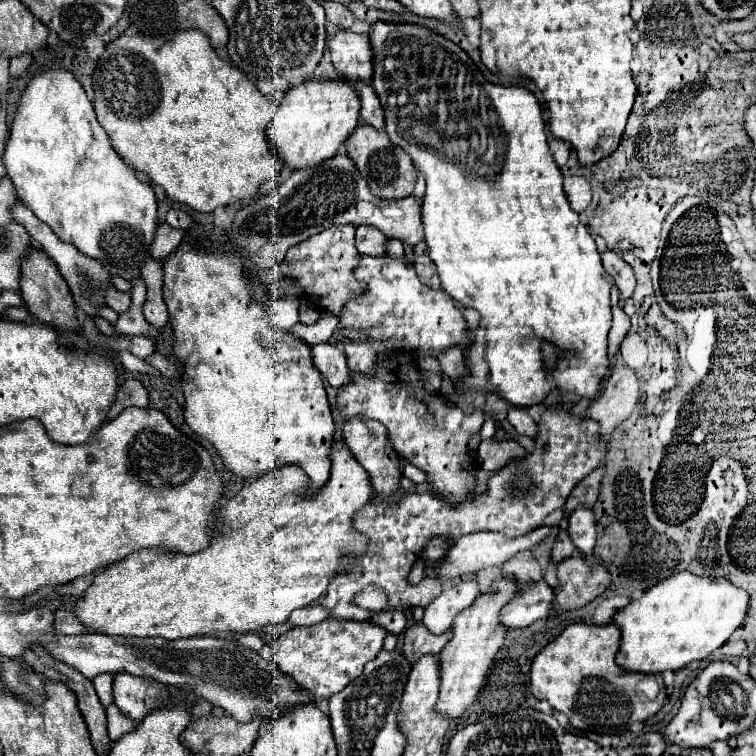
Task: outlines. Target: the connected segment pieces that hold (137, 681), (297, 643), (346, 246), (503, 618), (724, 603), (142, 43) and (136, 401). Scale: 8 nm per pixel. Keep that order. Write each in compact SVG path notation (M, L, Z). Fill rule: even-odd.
M115 674L113 696L117 708L135 722L141 722L149 712L161 708L169 700L167 686L149 678L131 674Z
M323 620L313 626L297 626L285 632L273 646L275 662L281 670L291 676L301 688L311 692L317 698L329 698L331 694L341 692L349 682L361 676L365 662L373 660L383 646L385 630L373 626L371 622L353 622L353 620Z
M333 226L297 246L291 246L281 266L277 266L277 278L295 280L313 304L339 318L343 306L367 290L367 286L353 276L357 266L359 252L355 248L355 226Z
M507 574L515 584L515 596L505 604L501 610L499 622L509 628L527 628L533 622L547 618L553 602L553 590L547 586L545 580L539 582L521 582L513 574Z
M677 572L665 582L649 588L639 600L619 610L613 622L621 628L621 648L617 654L617 664L629 672L641 674L661 674L665 670L681 670L693 660L707 658L713 650L721 648L729 636L743 624L749 610L749 594L743 588L733 586L727 578L701 578L691 572Z
M181 30L173 36L165 36L165 38L149 38L143 34L133 34L133 36L119 36L113 44L109 44L101 56L101 60L95 66L93 72L93 90L95 90L95 114L99 124L107 130L111 144L115 148L115 152L135 170L145 172L153 184L163 186L167 196L173 202L179 204L187 204L197 212L213 212L219 206L229 206L235 204L239 200L245 198L253 198L259 190L261 184L279 178L281 168L283 168L283 160L279 158L277 148L273 148L273 144L269 142L269 122L273 120L273 114L277 110L277 104L269 98L265 98L257 86L235 66L231 66L229 62L221 60L215 50L209 46L209 38L205 38L205 34L201 34L199 30Z
M129 378L119 386L119 390L115 394L115 402L107 412L107 420L113 420L119 412L123 412L129 406L145 408L147 404L149 404L149 398L147 398L147 390L143 388L143 384L135 378Z

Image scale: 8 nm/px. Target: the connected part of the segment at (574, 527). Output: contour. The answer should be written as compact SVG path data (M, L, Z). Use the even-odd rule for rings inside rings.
M575 510L569 516L569 528L567 530L569 530L571 542L581 552L581 556L587 556L593 552L595 538L597 538L593 510Z

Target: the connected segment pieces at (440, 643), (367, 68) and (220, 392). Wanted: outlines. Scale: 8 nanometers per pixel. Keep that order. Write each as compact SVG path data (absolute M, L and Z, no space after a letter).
M417 622L405 632L403 654L411 664L415 664L425 654L439 656L441 650L445 648L445 644L449 642L449 638L451 638L451 634L441 634L441 636L429 634L429 630L425 630L423 622Z
M337 30L329 36L329 50L335 70L353 80L369 84L373 78L373 48L367 34Z
M183 242L179 246L179 250L169 256L169 260L163 266L165 270L165 284L163 284L163 298L165 304L169 308L169 318L173 324L173 334L175 334L175 354L183 360L183 378L181 378L181 386L183 386L183 394L185 394L185 422L187 426L203 436L205 440L209 440L213 444L213 448L217 450L219 458L223 460L225 468L229 472L233 472L235 476L241 476L245 480L249 478L257 478L263 474L269 474L273 470L279 470L283 466L299 466L301 470L305 470L305 474L309 476L309 490L317 492L321 490L327 480L329 480L329 472L331 472L331 444L333 444L333 434L335 434L335 426L333 426L333 418L331 418L331 410L329 410L329 402L327 402L327 394L323 388L323 380L319 370L311 364L311 366L299 366L299 364L281 364L277 360L273 360L265 348L265 342L257 342L257 334L253 330L245 328L245 316L247 316L247 306L251 304L251 296L249 296L249 284L243 276L243 264L241 258L237 254L211 254L205 252L203 248L193 248L187 242Z

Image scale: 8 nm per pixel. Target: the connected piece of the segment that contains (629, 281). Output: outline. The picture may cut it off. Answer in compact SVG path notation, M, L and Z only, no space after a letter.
M607 250L603 256L603 268L607 274L613 276L615 286L619 288L619 306L623 306L623 302L627 298L631 298L633 290L635 290L635 276L633 276L633 268L615 252Z

